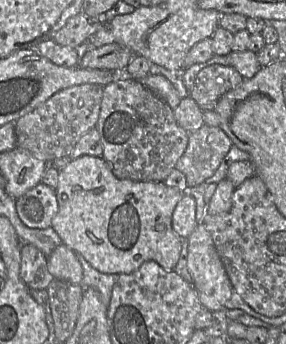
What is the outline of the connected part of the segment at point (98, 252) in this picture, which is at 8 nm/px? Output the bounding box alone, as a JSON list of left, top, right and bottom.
[51,155,183,274]

